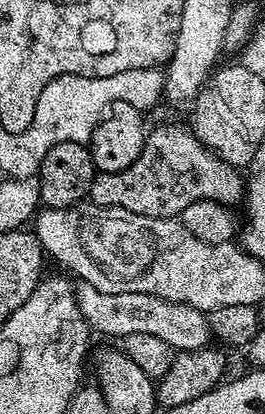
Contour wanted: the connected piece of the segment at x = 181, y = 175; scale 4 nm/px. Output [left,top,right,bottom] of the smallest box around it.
[88,125,244,218]

